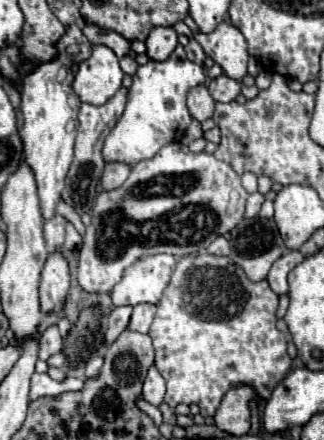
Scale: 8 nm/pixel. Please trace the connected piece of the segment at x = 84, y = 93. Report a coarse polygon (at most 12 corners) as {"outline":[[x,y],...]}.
{"outline":[[108,46],[80,62],[72,88],[82,102],[104,104],[124,72]]}

